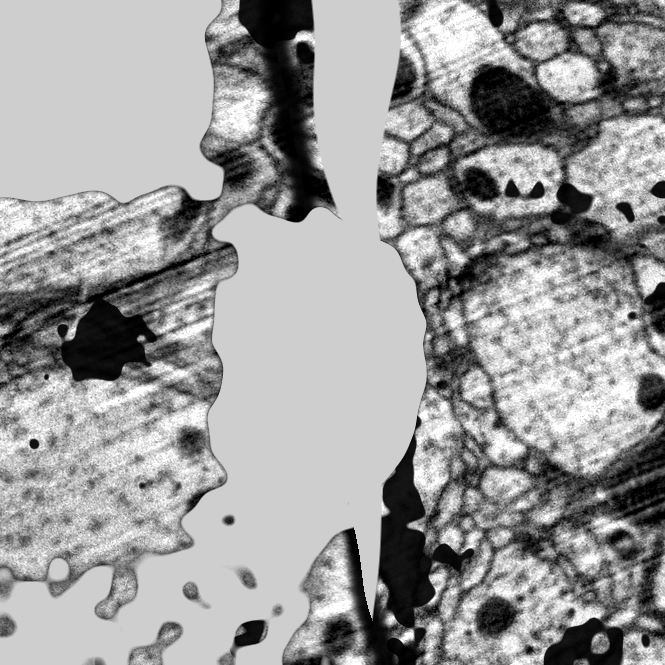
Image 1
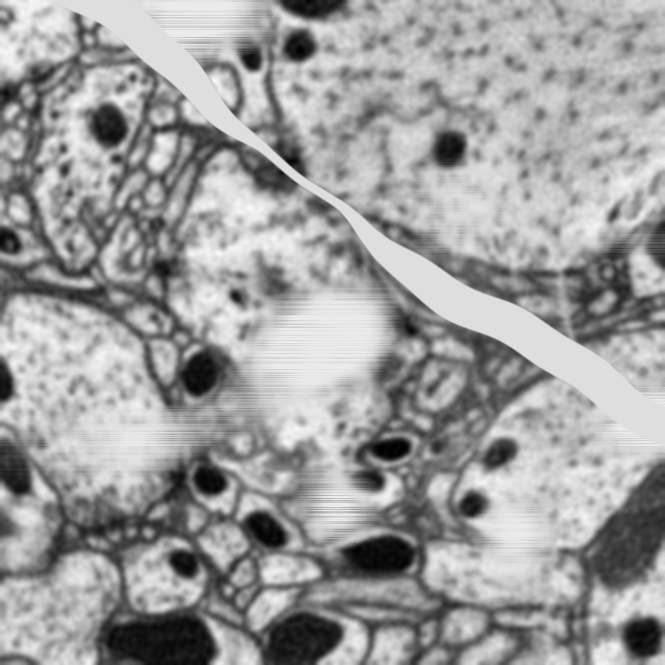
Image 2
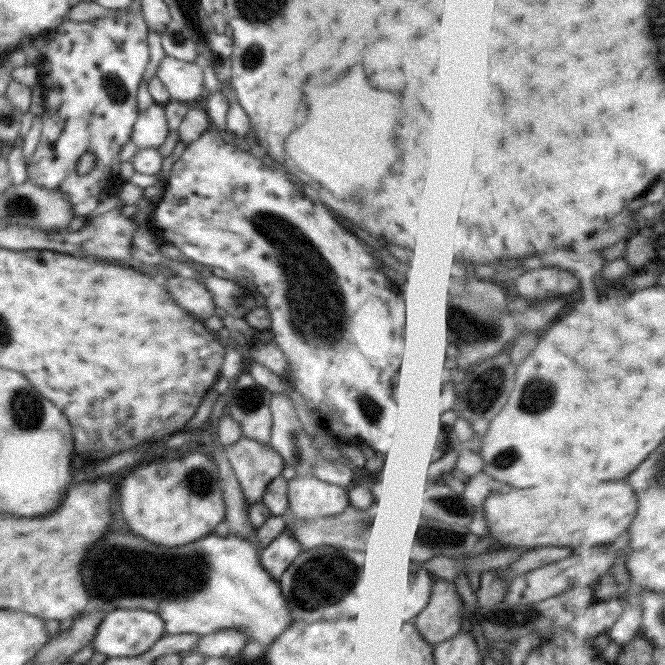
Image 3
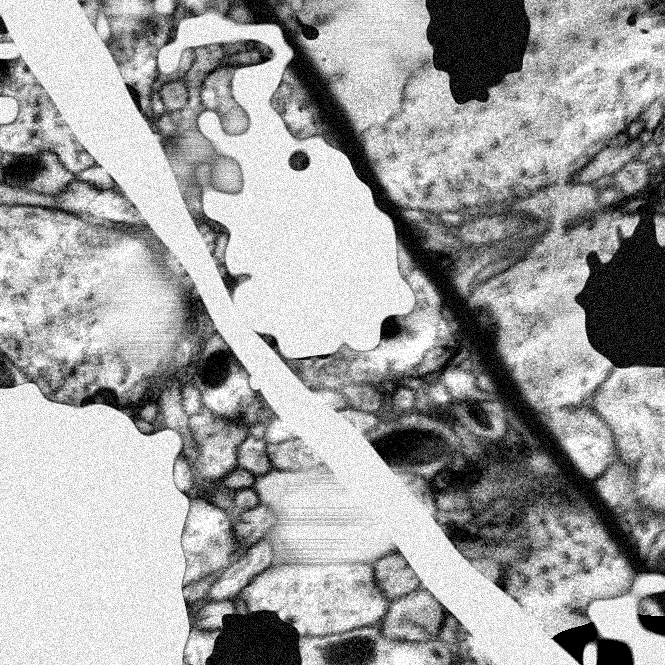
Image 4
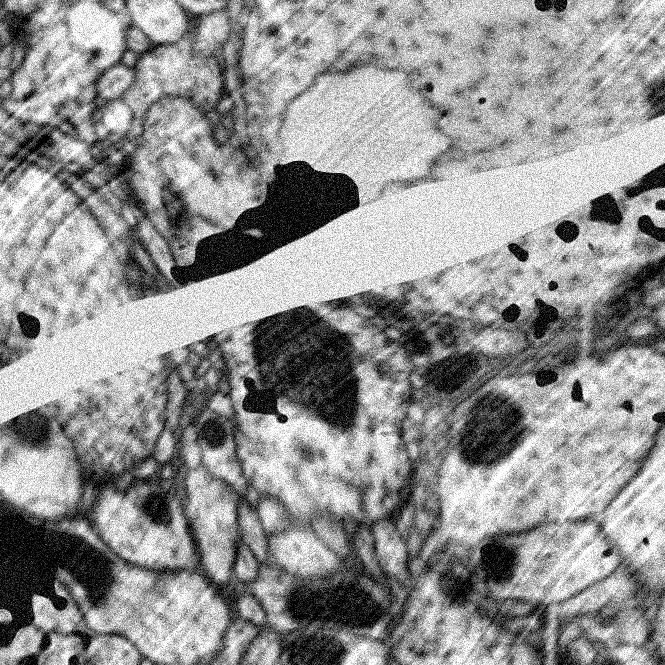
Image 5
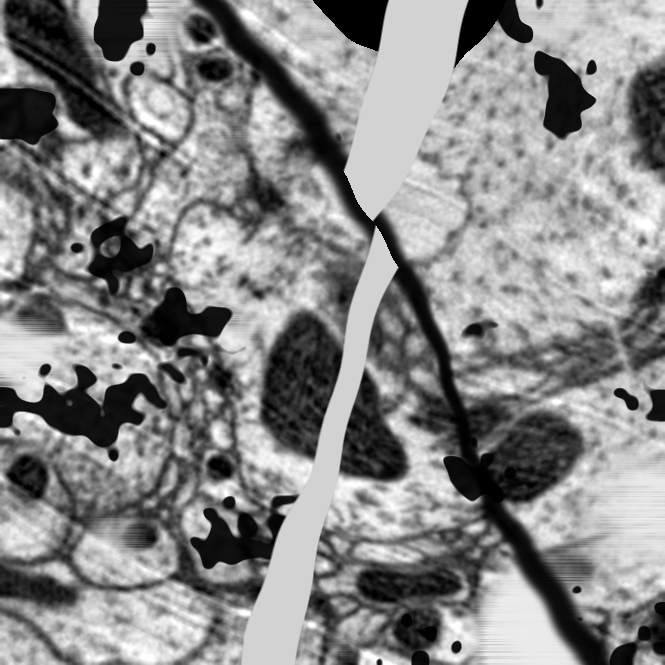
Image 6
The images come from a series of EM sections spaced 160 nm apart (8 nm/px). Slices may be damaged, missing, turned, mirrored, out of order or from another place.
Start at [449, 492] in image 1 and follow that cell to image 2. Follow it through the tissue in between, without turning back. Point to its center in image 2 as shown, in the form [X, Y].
[175, 207]

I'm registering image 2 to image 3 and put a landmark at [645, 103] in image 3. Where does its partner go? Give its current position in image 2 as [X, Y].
[656, 150]

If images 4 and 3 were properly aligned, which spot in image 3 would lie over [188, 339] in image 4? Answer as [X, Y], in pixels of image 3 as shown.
[216, 376]

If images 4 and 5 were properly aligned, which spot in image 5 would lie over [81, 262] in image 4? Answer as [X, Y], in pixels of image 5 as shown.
[74, 239]

